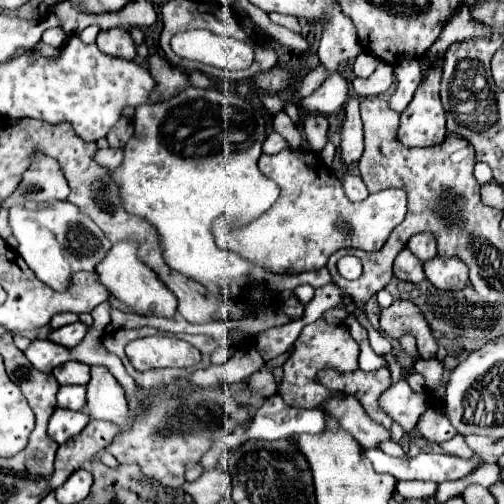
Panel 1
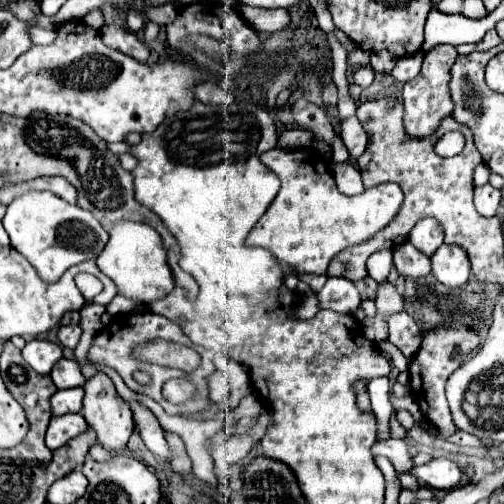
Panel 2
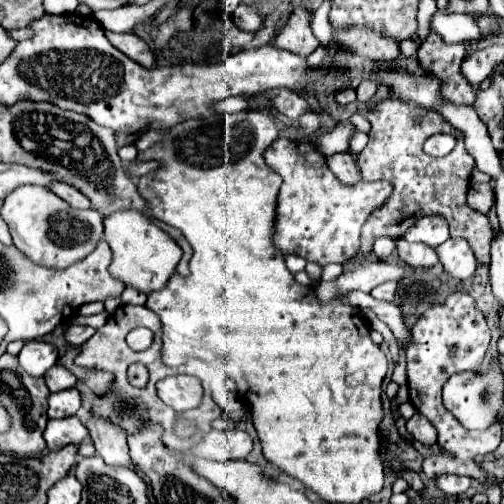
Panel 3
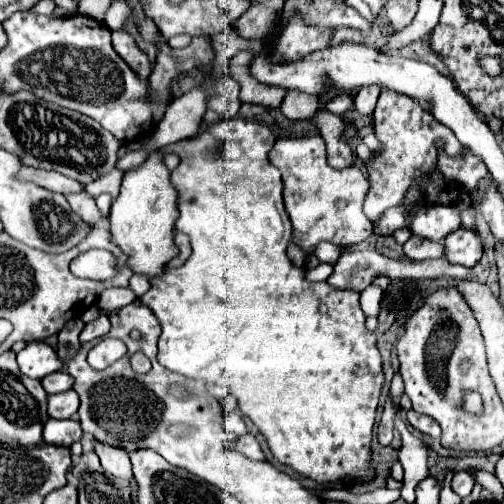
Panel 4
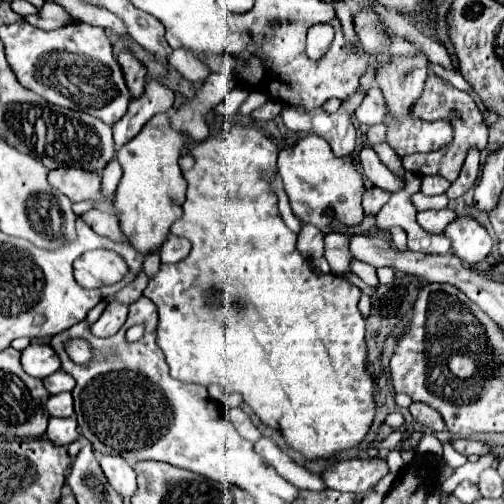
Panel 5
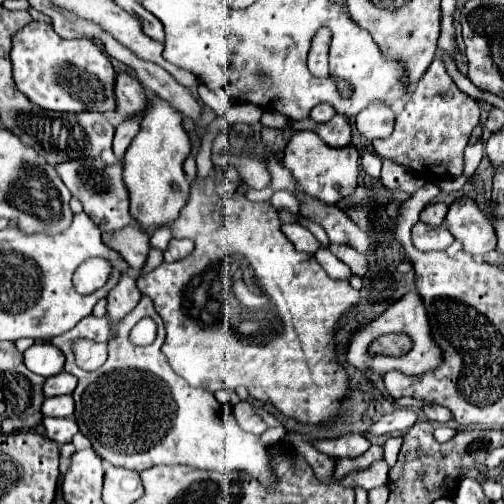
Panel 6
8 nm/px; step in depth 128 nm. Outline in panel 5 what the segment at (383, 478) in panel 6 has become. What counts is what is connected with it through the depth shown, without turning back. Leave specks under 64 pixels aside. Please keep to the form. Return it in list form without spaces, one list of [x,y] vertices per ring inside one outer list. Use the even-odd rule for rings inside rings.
[[[340,460],[324,470],[322,480],[329,489],[364,494],[388,474],[386,460]]]

